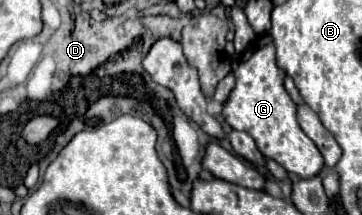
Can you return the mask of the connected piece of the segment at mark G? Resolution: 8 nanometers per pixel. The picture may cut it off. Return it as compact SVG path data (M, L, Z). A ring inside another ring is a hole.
M262 35L262 39L248 47L234 67L234 77L236 87L222 109L226 123L236 131L246 131L252 135L260 153L280 163L288 173L294 173L300 179L316 177L326 163L314 141L300 129L296 121L296 105L284 89L286 73L276 65L276 49L270 35Z

